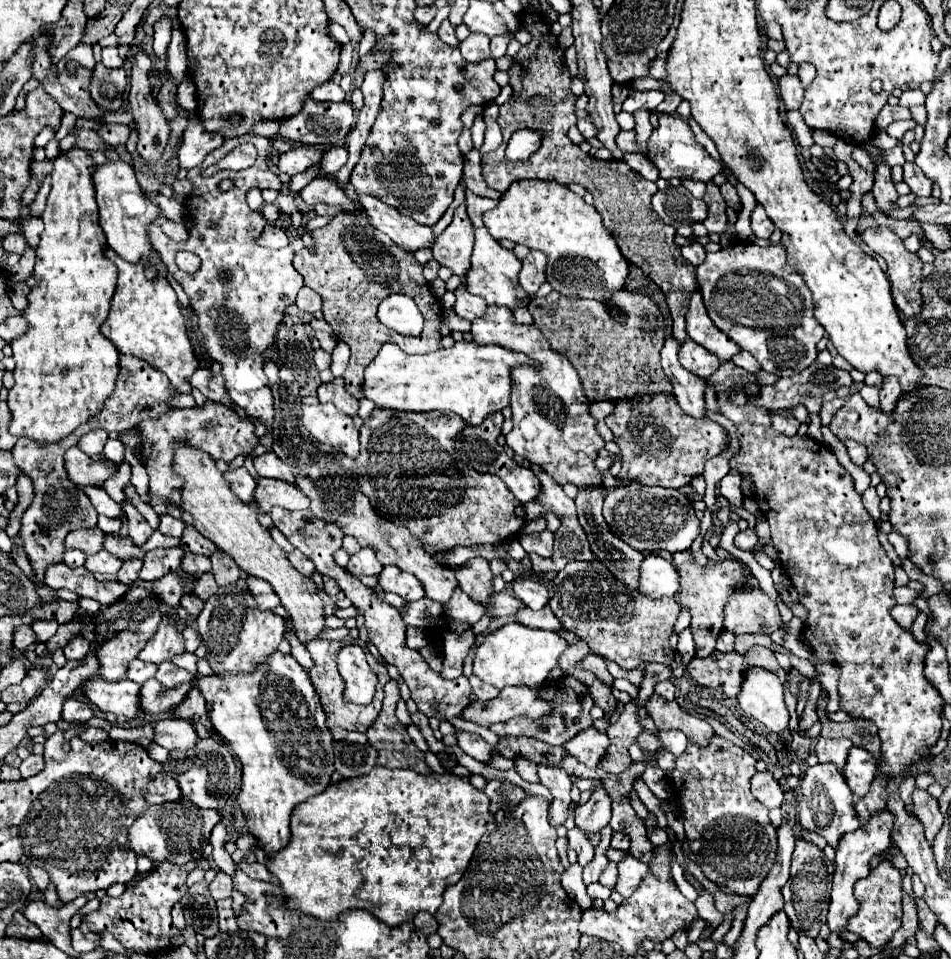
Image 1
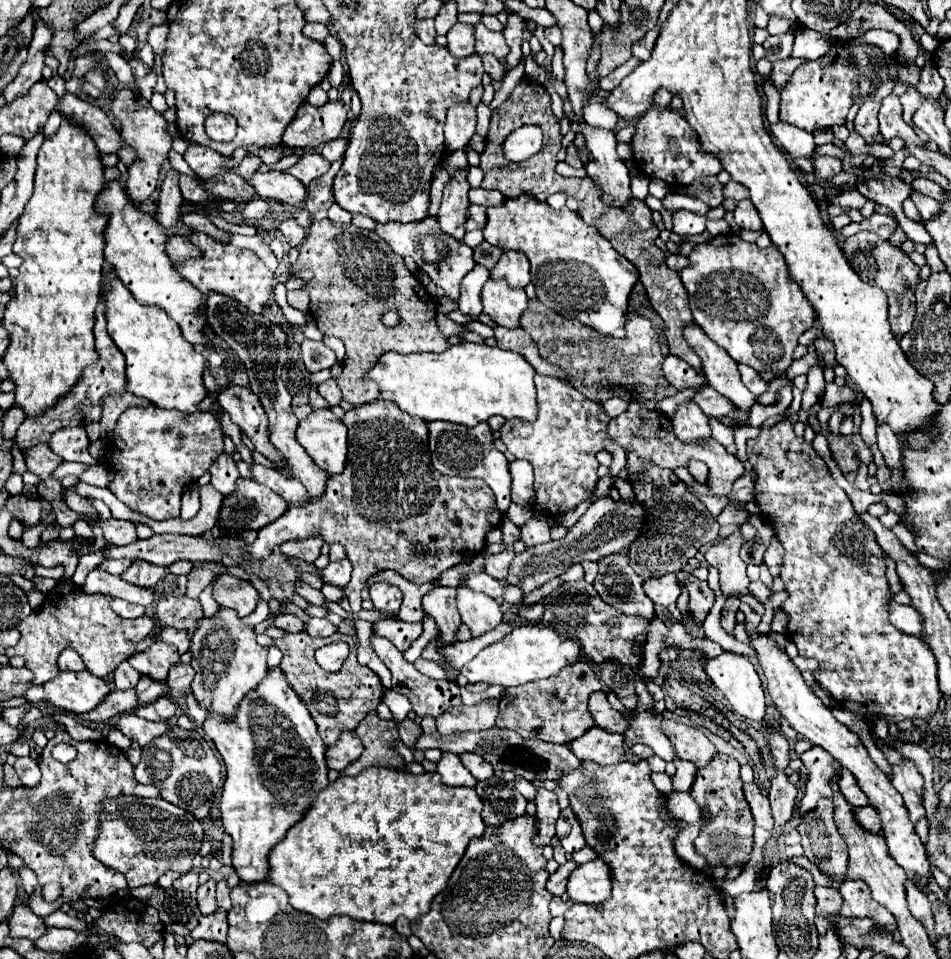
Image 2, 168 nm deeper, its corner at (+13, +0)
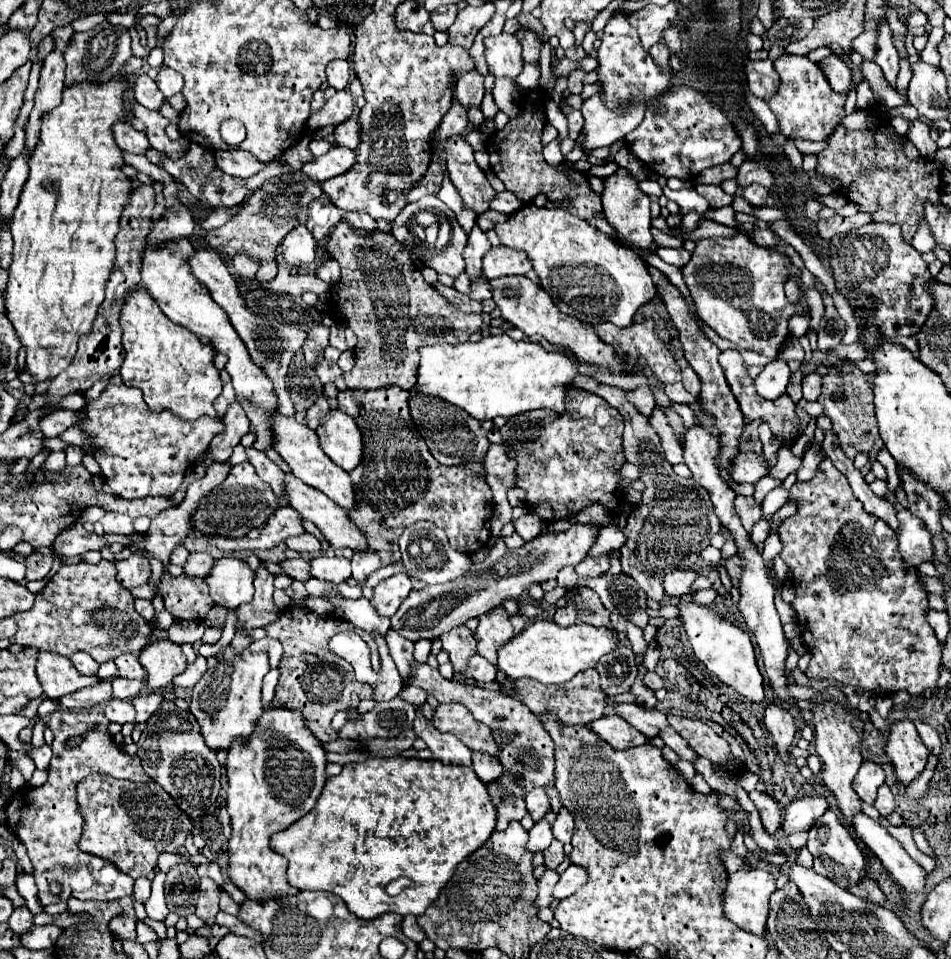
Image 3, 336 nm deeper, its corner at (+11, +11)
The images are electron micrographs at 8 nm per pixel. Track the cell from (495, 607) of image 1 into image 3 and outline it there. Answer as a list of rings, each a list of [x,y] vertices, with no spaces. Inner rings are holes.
[[[602,555],[600,559],[590,559],[586,557],[584,561],[580,561],[574,571],[580,575],[580,577],[600,577],[604,575],[606,571],[610,569],[610,563],[608,563],[608,557]]]

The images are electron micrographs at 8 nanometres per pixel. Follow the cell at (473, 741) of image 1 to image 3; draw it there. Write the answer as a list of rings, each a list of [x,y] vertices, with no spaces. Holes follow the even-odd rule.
[[[474,751],[474,753],[472,753],[472,761],[474,761],[474,765],[472,765],[474,773],[476,773],[484,783],[494,781],[494,779],[498,779],[498,777],[502,775],[502,763],[500,763],[496,757],[488,755],[488,753]]]

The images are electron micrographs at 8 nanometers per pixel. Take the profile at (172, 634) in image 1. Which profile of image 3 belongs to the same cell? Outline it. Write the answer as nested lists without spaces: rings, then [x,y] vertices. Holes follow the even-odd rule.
[[[158,639],[140,653],[140,663],[146,669],[146,685],[150,691],[160,691],[172,683],[174,675],[186,669],[186,657],[178,643]]]

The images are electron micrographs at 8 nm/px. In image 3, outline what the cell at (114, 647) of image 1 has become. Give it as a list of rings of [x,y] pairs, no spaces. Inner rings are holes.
[[[104,559],[98,565],[62,565],[48,585],[36,593],[34,607],[14,615],[18,631],[10,641],[56,655],[86,651],[98,663],[128,653],[130,649],[136,649],[134,645],[142,651],[150,643],[152,625],[134,611],[134,597],[116,581],[114,571],[116,569]]]

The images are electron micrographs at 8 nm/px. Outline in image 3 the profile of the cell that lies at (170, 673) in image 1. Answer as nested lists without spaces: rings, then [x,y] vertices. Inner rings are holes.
[[[122,677],[112,679],[112,691],[116,699],[134,699],[142,693],[142,689],[144,689],[144,679],[132,679],[132,681]]]

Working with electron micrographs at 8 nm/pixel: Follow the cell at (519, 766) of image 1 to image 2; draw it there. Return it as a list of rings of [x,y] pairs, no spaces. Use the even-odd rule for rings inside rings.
[[[516,780],[516,790],[526,798],[526,800],[534,800],[536,798],[536,788],[532,786],[532,782],[528,780]]]

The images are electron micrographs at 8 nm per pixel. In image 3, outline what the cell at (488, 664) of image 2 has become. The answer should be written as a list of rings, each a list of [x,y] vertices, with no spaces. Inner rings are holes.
[[[540,619],[528,625],[524,631],[506,641],[496,653],[496,667],[504,671],[512,681],[520,677],[532,677],[540,683],[566,683],[576,673],[594,667],[598,659],[616,647],[616,635],[606,627],[592,625],[570,625],[556,627],[550,619]]]

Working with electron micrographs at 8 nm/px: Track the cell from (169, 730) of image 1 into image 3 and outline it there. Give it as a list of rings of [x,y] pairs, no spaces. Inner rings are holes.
[[[112,699],[108,705],[106,705],[106,717],[108,721],[114,721],[114,723],[134,723],[134,707],[132,707],[132,701],[118,701],[118,699]]]

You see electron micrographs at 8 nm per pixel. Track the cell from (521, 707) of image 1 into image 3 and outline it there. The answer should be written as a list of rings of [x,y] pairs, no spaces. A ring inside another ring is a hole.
[[[446,703],[434,711],[432,723],[442,733],[454,733],[472,751],[490,753],[496,757],[496,743],[490,729],[476,721],[474,715],[462,703]]]

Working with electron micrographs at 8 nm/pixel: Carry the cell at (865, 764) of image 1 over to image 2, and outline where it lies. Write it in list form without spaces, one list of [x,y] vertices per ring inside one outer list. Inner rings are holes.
[[[842,770],[840,790],[842,790],[844,798],[846,798],[852,806],[868,806],[868,796],[860,790],[854,774],[848,774],[848,770]]]

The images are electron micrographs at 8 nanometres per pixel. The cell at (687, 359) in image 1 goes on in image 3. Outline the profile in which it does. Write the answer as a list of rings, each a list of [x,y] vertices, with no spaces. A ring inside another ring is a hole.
[[[680,357],[680,359],[676,359],[676,361],[678,361],[678,365],[680,365],[682,383],[684,383],[686,391],[690,391],[692,395],[698,395],[698,393],[700,393],[700,377],[698,377],[698,373],[690,367],[690,363],[688,363],[684,357]]]

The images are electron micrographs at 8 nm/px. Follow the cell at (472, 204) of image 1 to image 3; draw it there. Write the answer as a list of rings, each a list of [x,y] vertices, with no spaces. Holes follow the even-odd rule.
[[[488,209],[488,211],[484,211],[482,215],[478,215],[478,219],[476,219],[476,223],[478,223],[478,227],[482,229],[482,231],[488,231],[488,229],[492,229],[496,223],[500,223],[502,219],[506,219],[502,213],[498,213],[498,211],[492,211],[492,209]]]

